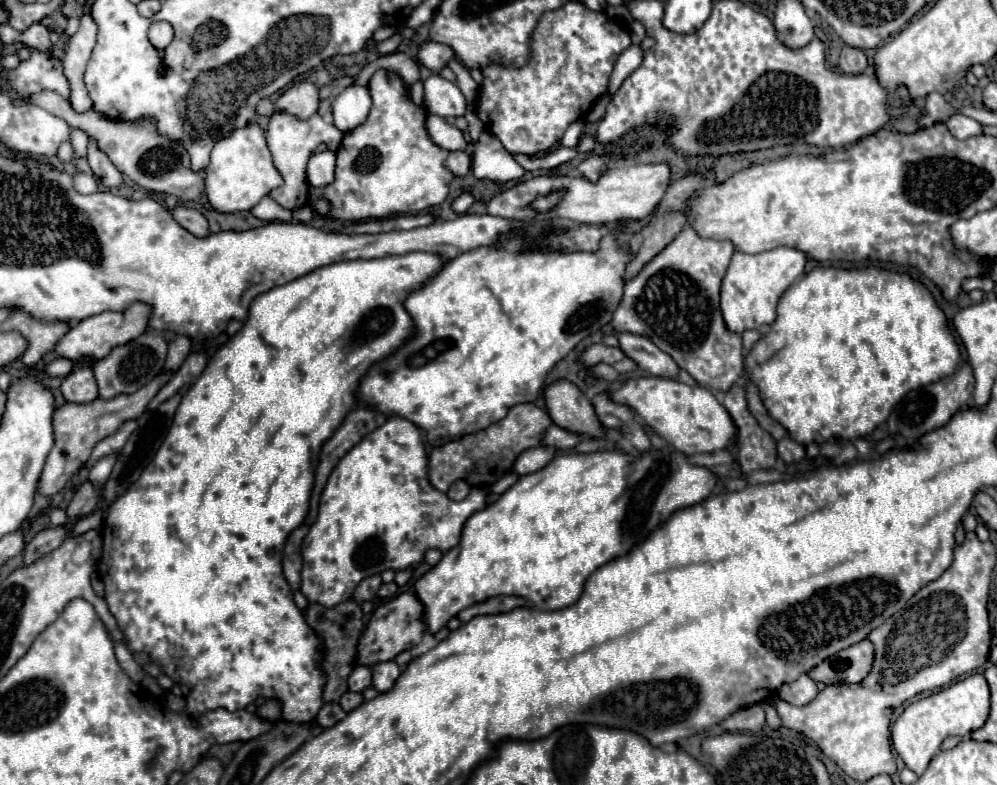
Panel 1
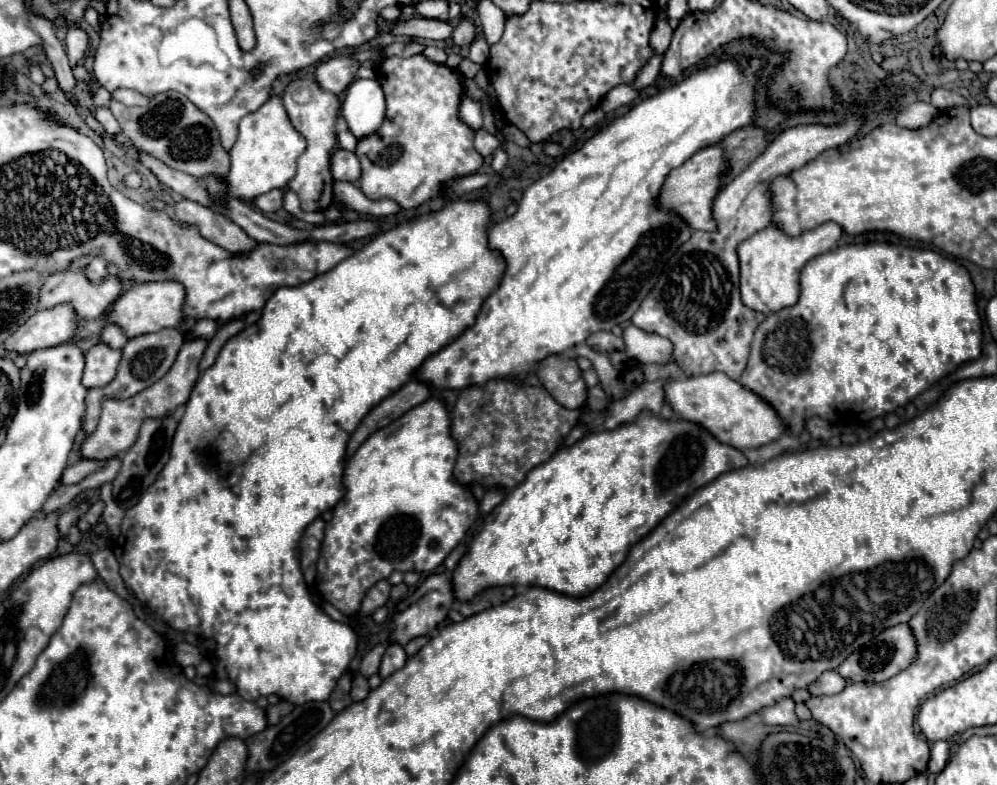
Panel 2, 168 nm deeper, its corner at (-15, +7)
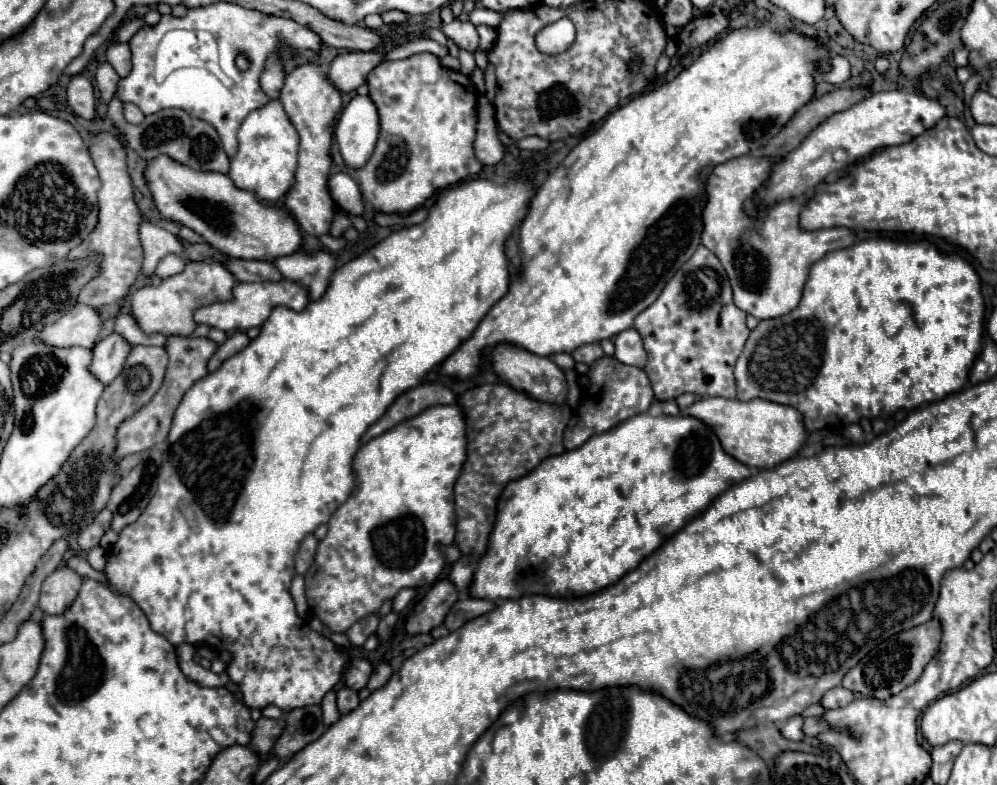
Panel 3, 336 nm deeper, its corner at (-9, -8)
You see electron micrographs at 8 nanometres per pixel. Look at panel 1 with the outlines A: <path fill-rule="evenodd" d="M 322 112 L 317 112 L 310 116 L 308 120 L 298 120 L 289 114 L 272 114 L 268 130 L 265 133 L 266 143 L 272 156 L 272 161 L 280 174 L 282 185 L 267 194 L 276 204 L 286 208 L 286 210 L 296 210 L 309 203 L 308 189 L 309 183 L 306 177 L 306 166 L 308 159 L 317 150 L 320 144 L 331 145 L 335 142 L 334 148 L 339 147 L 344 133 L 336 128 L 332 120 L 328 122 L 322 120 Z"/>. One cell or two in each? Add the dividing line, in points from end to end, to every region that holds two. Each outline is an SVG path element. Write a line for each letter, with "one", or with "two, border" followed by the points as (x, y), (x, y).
A: one

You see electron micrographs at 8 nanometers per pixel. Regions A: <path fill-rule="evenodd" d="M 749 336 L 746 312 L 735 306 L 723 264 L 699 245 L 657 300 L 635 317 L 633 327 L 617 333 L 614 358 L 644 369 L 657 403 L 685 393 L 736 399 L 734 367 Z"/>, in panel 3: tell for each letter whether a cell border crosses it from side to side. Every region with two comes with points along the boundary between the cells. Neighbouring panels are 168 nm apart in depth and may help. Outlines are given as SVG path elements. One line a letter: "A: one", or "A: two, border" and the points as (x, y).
A: two, border (633, 327), (640, 336), (644, 350), (647, 353), (644, 368)

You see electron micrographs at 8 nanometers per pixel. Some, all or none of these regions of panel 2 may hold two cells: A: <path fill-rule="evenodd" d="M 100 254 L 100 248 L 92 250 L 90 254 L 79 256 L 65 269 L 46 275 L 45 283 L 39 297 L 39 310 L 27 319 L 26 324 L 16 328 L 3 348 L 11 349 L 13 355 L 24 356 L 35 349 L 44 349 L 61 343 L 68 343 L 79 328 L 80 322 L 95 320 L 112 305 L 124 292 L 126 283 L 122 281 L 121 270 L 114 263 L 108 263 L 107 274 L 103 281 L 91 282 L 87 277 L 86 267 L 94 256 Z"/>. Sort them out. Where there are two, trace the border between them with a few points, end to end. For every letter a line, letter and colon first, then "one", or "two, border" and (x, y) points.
A: two, border (39, 310), (65, 301), (74, 308), (76, 316), (80, 321)

